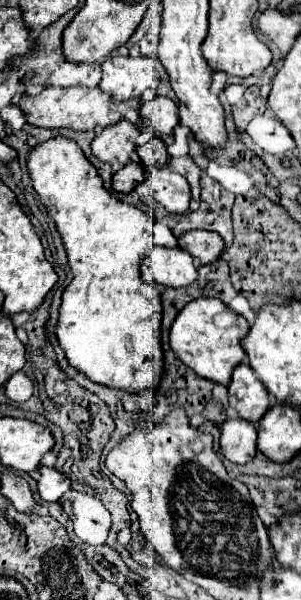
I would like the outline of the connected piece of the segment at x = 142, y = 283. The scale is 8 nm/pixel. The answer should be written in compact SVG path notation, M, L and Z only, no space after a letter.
M58 135L36 145L28 153L26 165L34 191L62 235L74 275L64 289L56 329L70 365L108 387L126 391L156 389L164 369L160 347L162 305L160 293L148 283L156 281L166 287L190 285L196 279L190 253L178 247L154 245L152 217L114 199L104 189L98 169L86 159L78 143L68 137Z

